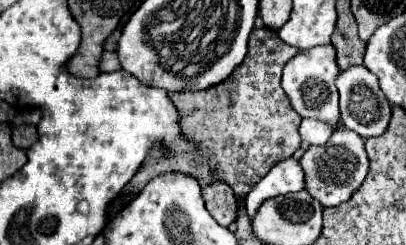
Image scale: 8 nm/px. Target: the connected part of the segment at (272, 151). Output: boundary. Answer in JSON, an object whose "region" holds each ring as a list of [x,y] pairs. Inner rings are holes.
{"region":[[[268,27],[254,29],[248,41],[248,55],[244,57],[244,63],[236,67],[232,77],[204,91],[172,93],[172,101],[182,115],[182,131],[188,139],[200,145],[200,151],[188,155],[164,155],[154,149],[150,159],[120,195],[140,193],[144,183],[156,175],[182,171],[194,175],[202,187],[214,181],[226,181],[236,197],[246,197],[246,193],[276,163],[292,157],[300,147],[298,125],[302,117],[290,107],[288,97],[280,87],[282,69],[296,55],[298,49],[288,47],[288,43],[278,39],[276,31]]]}

